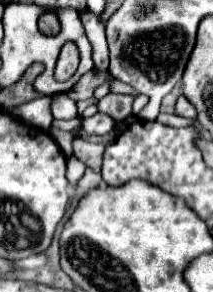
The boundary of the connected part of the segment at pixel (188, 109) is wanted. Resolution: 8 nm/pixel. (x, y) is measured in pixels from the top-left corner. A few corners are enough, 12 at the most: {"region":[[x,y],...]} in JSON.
{"region":[[181,94],[175,112],[185,118],[195,118],[195,106]]}

